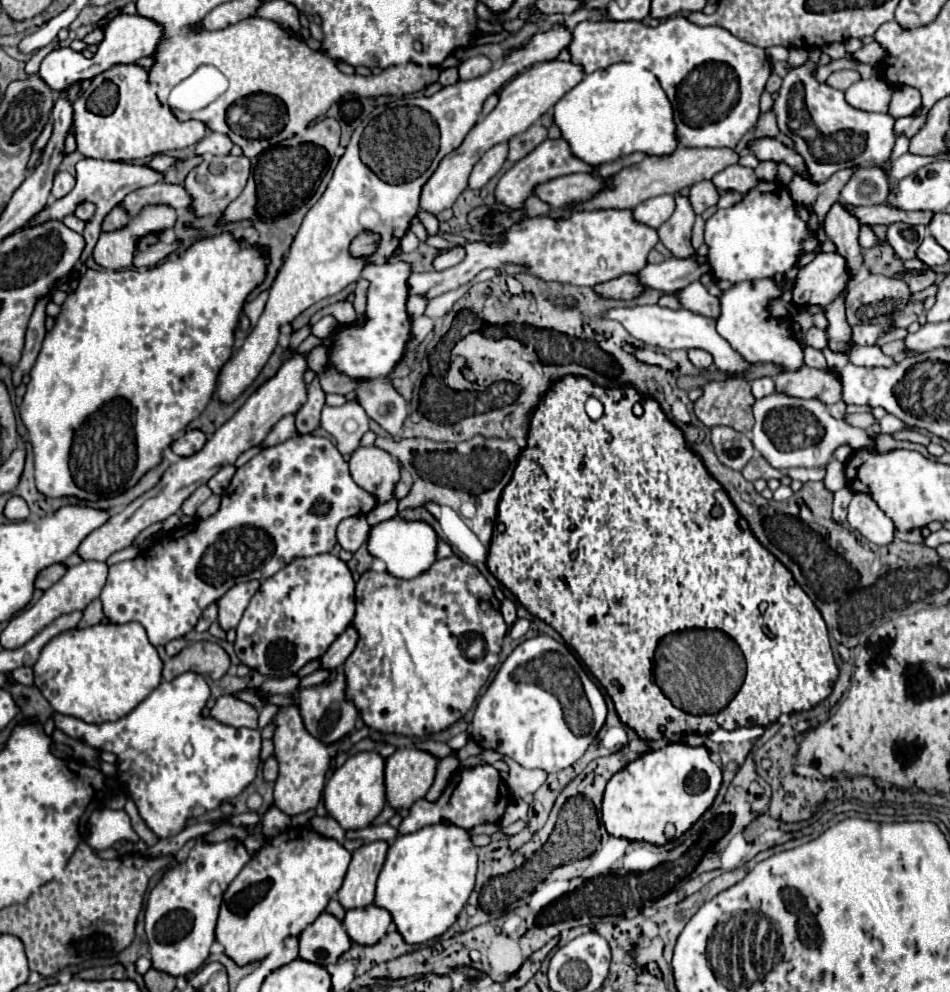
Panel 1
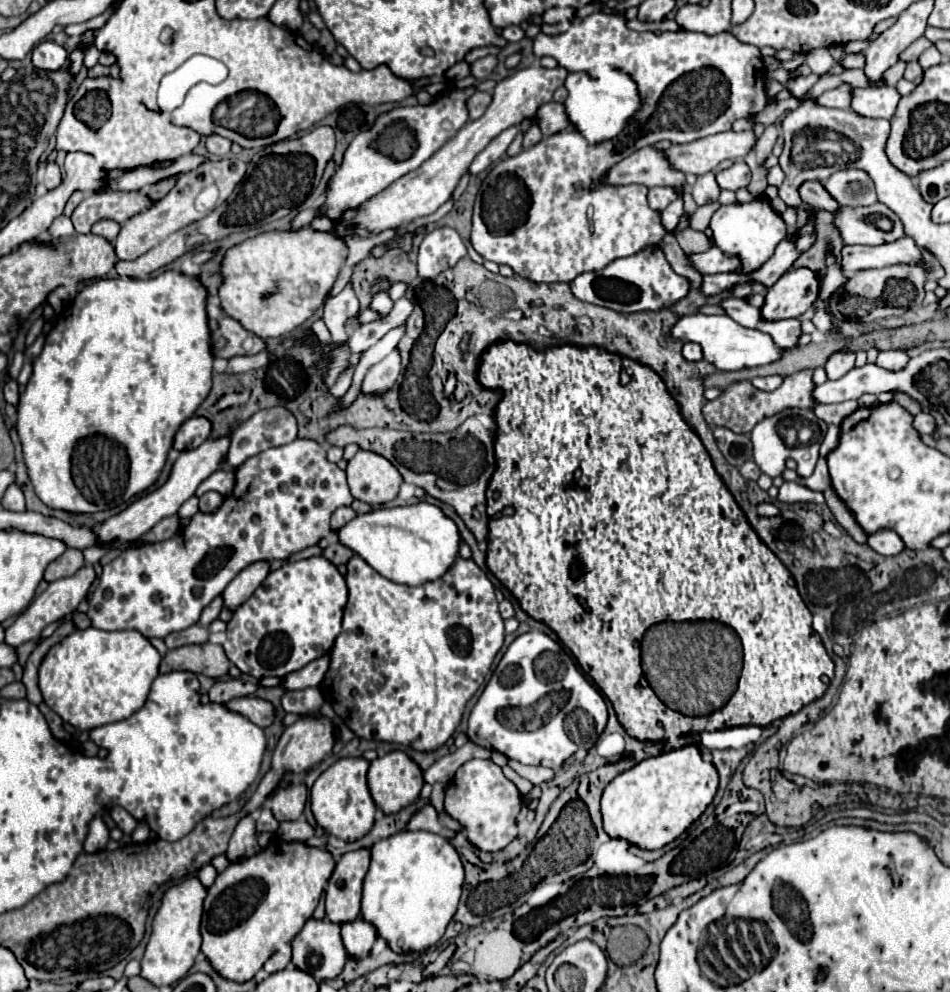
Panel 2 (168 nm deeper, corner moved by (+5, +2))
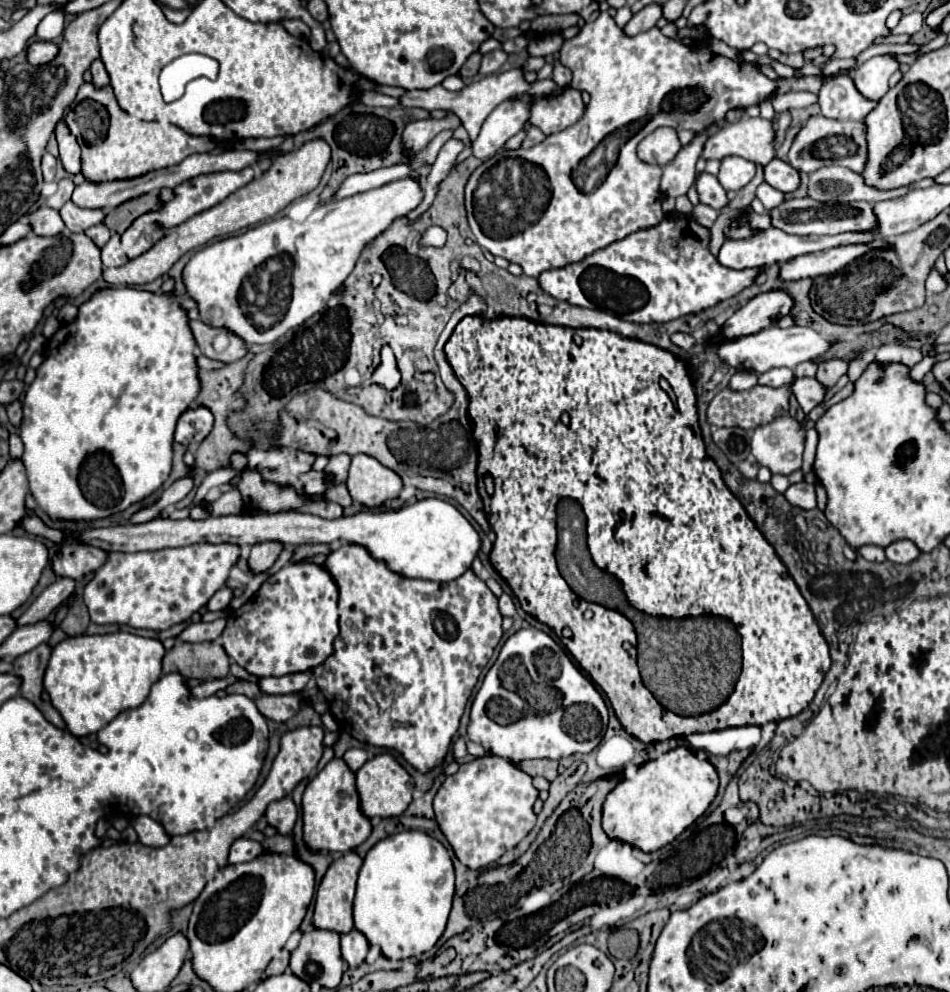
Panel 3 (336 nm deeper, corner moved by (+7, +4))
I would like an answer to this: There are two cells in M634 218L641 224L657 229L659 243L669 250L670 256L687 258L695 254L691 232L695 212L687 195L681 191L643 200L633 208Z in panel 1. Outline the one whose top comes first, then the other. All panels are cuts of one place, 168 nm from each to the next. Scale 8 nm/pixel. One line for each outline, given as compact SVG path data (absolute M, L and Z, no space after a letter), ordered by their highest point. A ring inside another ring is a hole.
M681 191L674 193L674 201L676 206L672 216L657 228L659 243L669 250L670 256L687 258L695 254L691 244L695 212L689 198L682 195Z
M674 195L654 196L654 198L643 200L636 208L633 208L634 218L641 224L657 229L672 216L675 206Z

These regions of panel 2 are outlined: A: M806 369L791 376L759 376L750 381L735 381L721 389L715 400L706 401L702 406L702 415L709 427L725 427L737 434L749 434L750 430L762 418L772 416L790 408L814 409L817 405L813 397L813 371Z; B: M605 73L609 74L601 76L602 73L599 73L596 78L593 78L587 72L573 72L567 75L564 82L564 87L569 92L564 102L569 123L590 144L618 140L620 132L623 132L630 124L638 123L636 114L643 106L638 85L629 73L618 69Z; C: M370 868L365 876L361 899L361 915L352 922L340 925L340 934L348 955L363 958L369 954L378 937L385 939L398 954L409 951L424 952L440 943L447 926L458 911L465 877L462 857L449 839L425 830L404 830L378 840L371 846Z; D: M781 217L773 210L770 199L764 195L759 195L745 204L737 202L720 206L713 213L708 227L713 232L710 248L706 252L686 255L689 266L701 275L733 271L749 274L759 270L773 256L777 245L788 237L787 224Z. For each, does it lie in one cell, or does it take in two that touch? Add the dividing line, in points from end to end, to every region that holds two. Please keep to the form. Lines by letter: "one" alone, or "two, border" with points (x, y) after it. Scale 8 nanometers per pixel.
A: two, border (783, 377), (782, 382), (772, 390), (758, 389), (750, 381)
B: one
C: two, border (361, 914), (374, 926), (378, 936)
D: two, border (711, 244), (724, 253), (735, 256), (739, 260), (738, 270)

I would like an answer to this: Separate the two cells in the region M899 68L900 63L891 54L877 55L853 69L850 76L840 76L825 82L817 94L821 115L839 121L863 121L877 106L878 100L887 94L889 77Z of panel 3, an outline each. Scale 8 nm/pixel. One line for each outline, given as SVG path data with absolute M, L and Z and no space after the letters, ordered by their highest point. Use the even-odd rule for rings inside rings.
M891 54L877 55L853 69L850 78L863 98L878 102L889 91L889 77L899 68Z
M850 76L833 78L823 84L817 94L821 115L833 120L863 121L877 106L859 94Z

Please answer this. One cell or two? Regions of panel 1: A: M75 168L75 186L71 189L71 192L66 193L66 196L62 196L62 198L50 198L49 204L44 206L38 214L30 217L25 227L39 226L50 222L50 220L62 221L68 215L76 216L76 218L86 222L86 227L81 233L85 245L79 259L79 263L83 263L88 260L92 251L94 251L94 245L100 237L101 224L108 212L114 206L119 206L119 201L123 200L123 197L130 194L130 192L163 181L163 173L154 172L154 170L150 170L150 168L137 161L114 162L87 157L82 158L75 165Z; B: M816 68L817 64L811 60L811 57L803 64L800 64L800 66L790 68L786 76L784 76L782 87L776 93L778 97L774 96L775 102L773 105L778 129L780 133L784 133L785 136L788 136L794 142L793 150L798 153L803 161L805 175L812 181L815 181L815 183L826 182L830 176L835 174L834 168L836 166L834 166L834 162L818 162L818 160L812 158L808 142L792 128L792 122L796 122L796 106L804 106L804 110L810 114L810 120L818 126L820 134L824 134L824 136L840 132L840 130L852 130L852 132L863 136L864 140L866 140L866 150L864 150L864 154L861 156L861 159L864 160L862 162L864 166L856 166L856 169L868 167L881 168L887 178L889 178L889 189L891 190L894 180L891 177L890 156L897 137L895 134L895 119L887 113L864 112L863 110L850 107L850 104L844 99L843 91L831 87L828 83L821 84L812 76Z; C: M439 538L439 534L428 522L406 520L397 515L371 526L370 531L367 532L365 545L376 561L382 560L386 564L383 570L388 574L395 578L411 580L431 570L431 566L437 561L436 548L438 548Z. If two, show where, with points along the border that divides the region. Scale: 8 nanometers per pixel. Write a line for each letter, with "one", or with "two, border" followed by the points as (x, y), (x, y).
A: two, border (73, 214), (75, 208), (82, 201), (90, 201), (94, 205), (95, 210), (86, 222)
B: one
C: one

